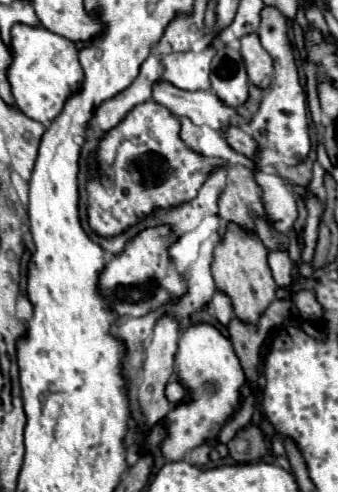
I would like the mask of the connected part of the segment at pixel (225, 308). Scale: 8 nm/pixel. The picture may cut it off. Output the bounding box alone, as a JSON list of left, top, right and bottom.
[213,290,233,324]

